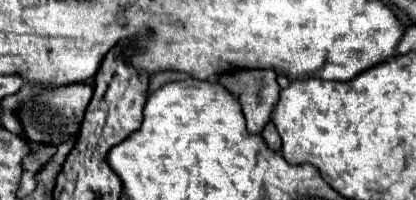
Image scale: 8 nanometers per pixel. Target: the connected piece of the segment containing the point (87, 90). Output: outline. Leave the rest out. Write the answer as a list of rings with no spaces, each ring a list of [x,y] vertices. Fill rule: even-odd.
[[[69,84],[69,86],[61,86],[53,92],[45,92],[41,96],[37,96],[31,104],[23,106],[19,116],[23,122],[23,130],[25,130],[25,138],[33,140],[33,142],[45,142],[45,144],[61,144],[69,134],[77,134],[79,132],[79,122],[83,120],[85,108],[91,102],[93,96],[93,86],[89,84]]]

